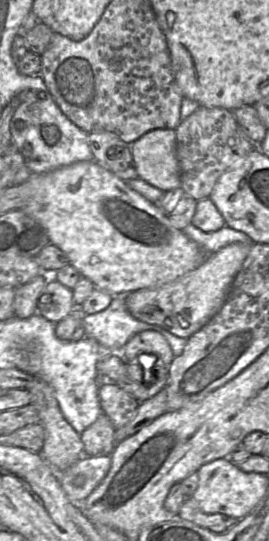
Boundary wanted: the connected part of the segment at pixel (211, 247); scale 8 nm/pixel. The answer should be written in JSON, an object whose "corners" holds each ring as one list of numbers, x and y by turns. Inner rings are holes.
{"corners":[[190,224,182,231,188,238,197,243,206,254,215,253,221,248,236,242,253,243,246,233,232,229,227,225,218,231,203,232]]}

